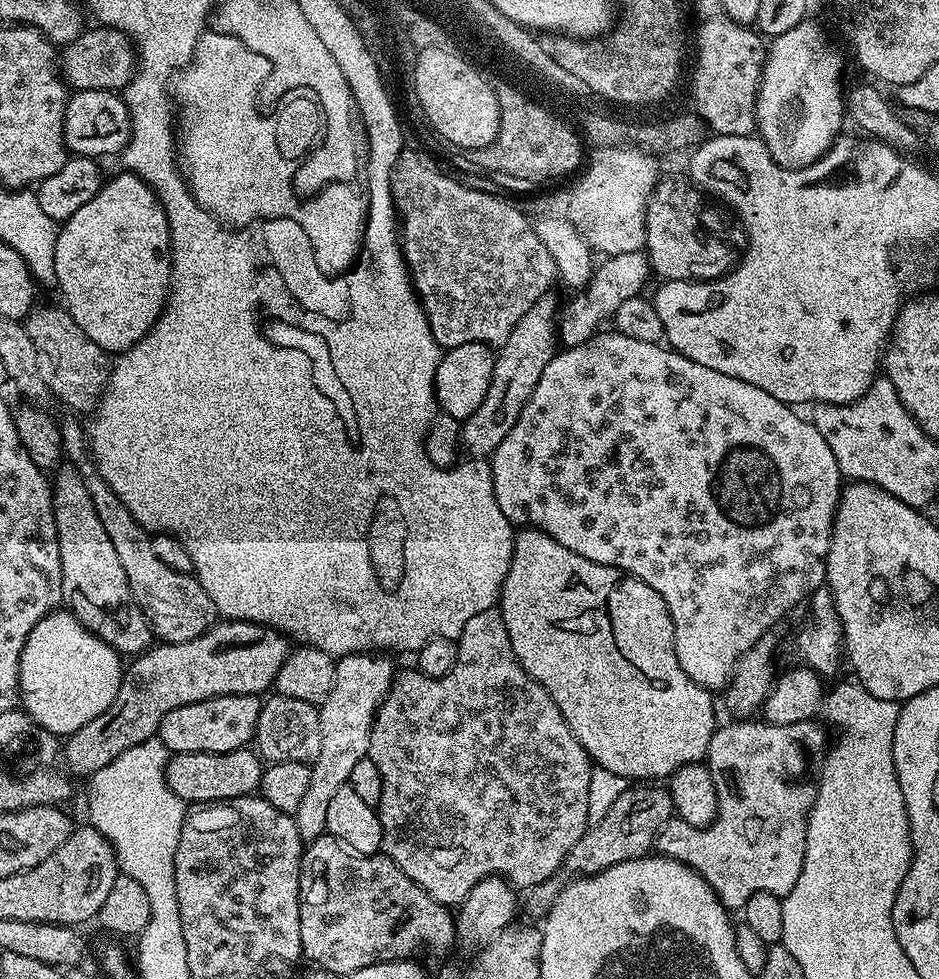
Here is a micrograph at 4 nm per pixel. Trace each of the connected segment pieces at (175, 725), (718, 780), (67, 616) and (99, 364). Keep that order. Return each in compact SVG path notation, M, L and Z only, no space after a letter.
M215 696L190 706L178 706L162 718L158 739L168 745L169 753L233 752L247 745L256 735L258 700L255 696Z
M740 718L736 724L717 727L710 738L706 763L718 790L716 821L704 828L695 828L678 818L668 821L660 831L655 851L688 864L714 890L714 894L729 910L743 909L750 894L769 892L785 897L794 890L802 862L806 858L806 826L808 811L816 801L816 785L826 759L830 740L824 737L815 719L778 726L756 718Z
M57 610L50 613L26 638L26 646L22 650L20 659L20 691L19 703L23 711L38 726L50 730L57 738L73 736L86 722L94 722L102 710L114 702L114 698L120 689L120 680L124 676L121 653L115 652L102 638L98 638L72 612Z
M39 308L26 317L30 342L34 342L34 350L38 350L38 374L42 374L42 382L46 382L49 393L53 397L56 395L66 407L83 414L91 413L108 387L109 353L86 338L82 326L70 318L67 308Z

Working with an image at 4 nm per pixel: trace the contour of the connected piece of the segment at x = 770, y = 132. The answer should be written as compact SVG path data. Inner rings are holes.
M803 20L794 30L775 37L767 45L764 61L764 78L760 82L760 94L756 98L756 127L764 145L770 150L772 160L784 168L805 168L824 155L842 132L840 123L846 120L846 92L840 89L840 75L844 72L844 60L828 45L824 32L814 22Z

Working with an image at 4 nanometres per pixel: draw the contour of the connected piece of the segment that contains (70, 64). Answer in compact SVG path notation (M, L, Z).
M89 27L81 32L78 38L74 38L72 44L63 45L62 51L58 56L58 71L61 77L76 90L106 90L107 92L122 90L132 81L132 77L136 75L138 67L136 46L127 34L119 32L117 28L95 27Z

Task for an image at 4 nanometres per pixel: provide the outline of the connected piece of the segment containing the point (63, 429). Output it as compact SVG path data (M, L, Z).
M64 422L60 424L60 433L64 443L65 457L73 465L78 466L80 473L87 478L88 489L94 498L94 510L98 510L98 518L101 519L102 526L106 526L106 534L110 534L110 543L114 546L114 551L118 553L118 562L122 562L126 582L130 582L132 599L136 601L136 605L148 619L153 637L165 644L177 644L190 642L190 638L201 636L218 620L214 602L210 602L210 594L202 590L195 575L170 570L170 566L163 564L154 554L152 536L148 529L137 522L134 514L126 510L118 494L114 494L114 490L110 490L110 486L106 486L106 482L97 474L95 464L89 459L90 449L85 429L81 425L79 428L76 424Z

